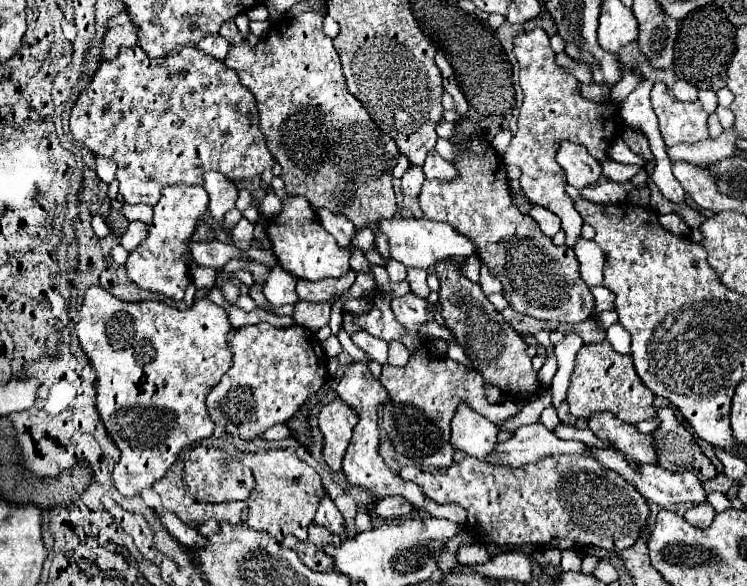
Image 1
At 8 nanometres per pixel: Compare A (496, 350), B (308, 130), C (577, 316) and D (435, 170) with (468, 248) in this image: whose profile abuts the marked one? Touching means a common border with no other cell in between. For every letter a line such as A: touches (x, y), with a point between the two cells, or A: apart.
A: touches (439, 262)
B: touches (385, 234)
C: touches (456, 230)
D: apart

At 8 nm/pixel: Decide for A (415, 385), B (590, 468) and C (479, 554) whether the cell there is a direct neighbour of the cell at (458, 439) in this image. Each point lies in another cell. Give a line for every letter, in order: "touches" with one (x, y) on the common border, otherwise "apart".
A: touches (476, 412)
B: touches (476, 457)
C: apart

